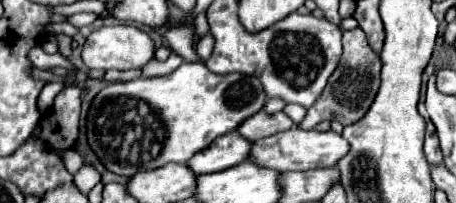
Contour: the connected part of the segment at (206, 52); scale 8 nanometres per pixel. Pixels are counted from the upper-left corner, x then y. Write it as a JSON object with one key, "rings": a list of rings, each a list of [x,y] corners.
{"rings":[[[210,31],[199,40],[197,44],[197,53],[202,59],[202,61],[206,61],[212,54],[214,48],[215,40],[210,33]]]}

